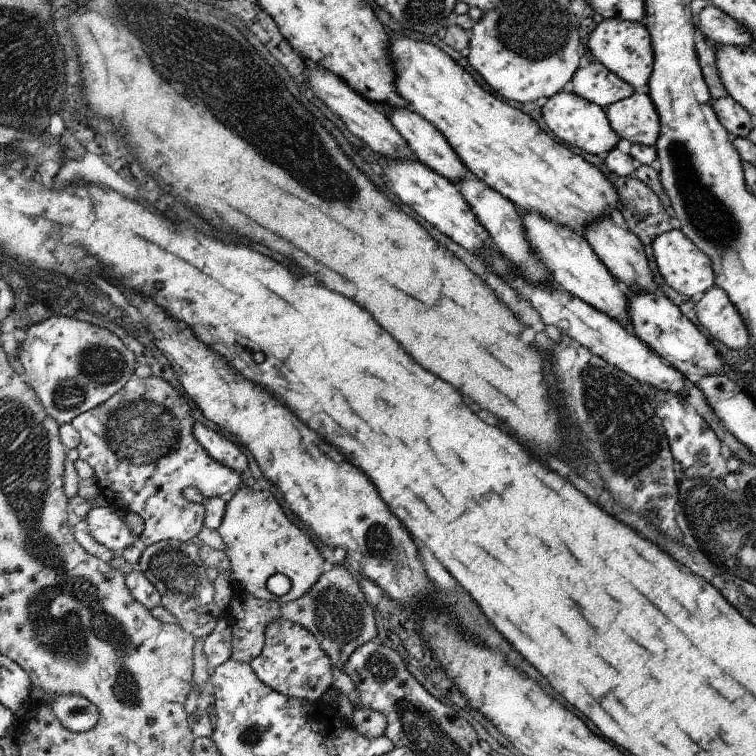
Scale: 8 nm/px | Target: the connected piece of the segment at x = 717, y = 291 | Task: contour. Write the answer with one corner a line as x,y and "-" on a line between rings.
710,288
695,302
700,326
732,350
742,350
750,340
749,332
728,294
722,288

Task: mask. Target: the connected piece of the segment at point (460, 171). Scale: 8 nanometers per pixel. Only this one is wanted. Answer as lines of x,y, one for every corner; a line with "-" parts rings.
382,105
381,109
390,118
390,122
394,124
394,128
396,128
400,136
406,140
406,144
410,146
415,157
424,166
434,170
434,172
455,184
460,184
462,180
466,180
466,176
468,176
466,166
458,158
458,154
454,152
454,148
450,146
448,140
440,134
439,130
436,130
433,124
430,124
428,120
422,118
418,113
412,112
408,107
390,108
389,106

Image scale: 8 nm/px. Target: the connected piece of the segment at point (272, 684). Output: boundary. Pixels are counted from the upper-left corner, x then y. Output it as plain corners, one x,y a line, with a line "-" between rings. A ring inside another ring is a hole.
272,620
266,626
264,636
262,652
249,663
258,680
262,680
267,687
284,696
308,702
319,701
323,694
333,687
331,658
320,648
318,640
306,628
290,620

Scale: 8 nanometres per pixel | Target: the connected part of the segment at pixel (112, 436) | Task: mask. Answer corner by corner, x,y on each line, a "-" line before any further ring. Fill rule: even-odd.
151,375
140,378
134,376
134,378
130,380
130,383
126,384
126,387
122,388
122,390
118,392
118,394
112,396
112,398
106,400
104,404
78,415
77,418
72,421
72,426
78,430
81,438
80,444
77,446
79,458
86,461
93,468
98,488
107,500
109,506
122,509
127,513
134,512
144,520
144,530
138,536
138,541
142,542
142,544
147,547
168,539
174,539
180,542
190,542
190,540
192,540
194,536
198,536
198,532
202,530
202,526
204,526
204,504
186,500
186,498
184,498
184,490
186,490
186,488
196,488
198,492
203,494
203,498
206,498
206,500
210,500
210,498
214,498
214,496
227,498
239,488
240,484
242,484
245,479
245,477
242,476
242,472
236,472
234,468
216,462
216,460
202,448
202,445
196,440
194,433
192,432
194,418
190,413
187,397
183,396
176,388
172,387
170,382
161,377

